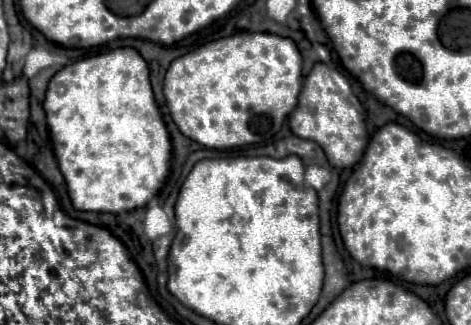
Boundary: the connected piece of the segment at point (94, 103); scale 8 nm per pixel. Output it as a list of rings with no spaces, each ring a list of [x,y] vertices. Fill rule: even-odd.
[[[117,48],[61,68],[49,82],[45,112],[73,208],[111,214],[143,208],[164,185],[169,175],[171,140],[153,98],[147,62],[135,48]]]

